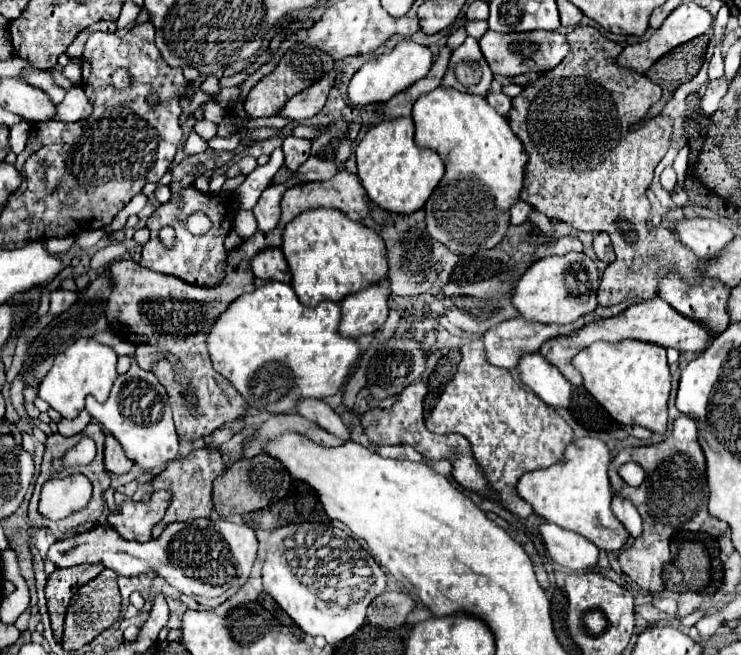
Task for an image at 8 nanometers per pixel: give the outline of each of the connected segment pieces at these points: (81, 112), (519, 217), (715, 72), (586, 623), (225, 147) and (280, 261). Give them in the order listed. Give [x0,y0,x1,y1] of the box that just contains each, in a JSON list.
[[57,87,93,123],[511,201,531,225],[709,53,723,79],[583,611,607,635],[208,133,241,151],[251,249,291,283]]

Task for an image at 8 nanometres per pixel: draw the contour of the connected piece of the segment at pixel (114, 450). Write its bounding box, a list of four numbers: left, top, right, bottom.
[104,433,133,475]

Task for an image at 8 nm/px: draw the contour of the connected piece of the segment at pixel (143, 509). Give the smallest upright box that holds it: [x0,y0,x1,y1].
[107,491,171,541]

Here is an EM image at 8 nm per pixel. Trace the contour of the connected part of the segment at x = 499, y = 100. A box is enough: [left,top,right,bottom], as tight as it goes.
[487,93,511,117]

